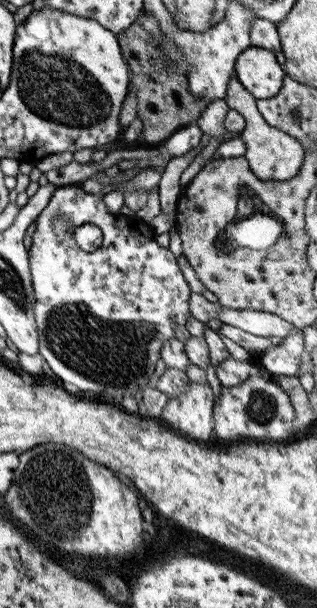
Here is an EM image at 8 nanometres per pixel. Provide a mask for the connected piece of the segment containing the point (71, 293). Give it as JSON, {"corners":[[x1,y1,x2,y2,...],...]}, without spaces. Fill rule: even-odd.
{"corners":[[77,183,55,188,47,207,42,209,40,216,35,220,35,232,33,237,31,237,31,247,29,247,29,263,35,298,34,318,38,331,38,353,47,361,54,375,59,377,70,389,80,391,81,393,91,391,95,395,107,393,107,397,115,397,118,401,124,395,134,396,139,389,142,391,143,388,151,385,151,377,155,373,155,365,157,365,157,359,160,357,162,345,169,340,177,339,175,332,173,332,173,327,175,325,185,327,187,317,193,317,191,312,189,312,189,302,187,302,190,289,183,277,183,272,179,268,179,264,177,264,177,256,169,248,159,246,159,243,155,240,157,235,153,230,149,227,148,222,145,222,137,215,112,214,106,208,105,202,99,194,87,193,81,184],[87,223,99,227,101,232,103,232,103,241,98,250,83,251,75,241,76,229]]}

